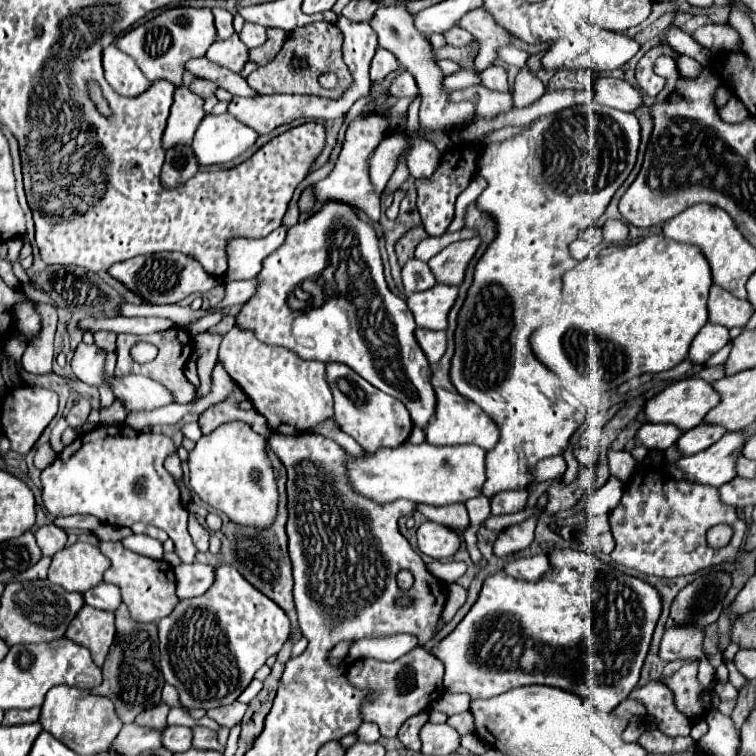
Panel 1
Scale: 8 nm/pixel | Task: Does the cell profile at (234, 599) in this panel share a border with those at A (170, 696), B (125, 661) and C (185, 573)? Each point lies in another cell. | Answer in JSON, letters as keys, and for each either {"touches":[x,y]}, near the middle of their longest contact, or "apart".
{"A":{"touches":[177,692]},"B":{"touches":[159,653]},"C":{"touches":[204,592]}}

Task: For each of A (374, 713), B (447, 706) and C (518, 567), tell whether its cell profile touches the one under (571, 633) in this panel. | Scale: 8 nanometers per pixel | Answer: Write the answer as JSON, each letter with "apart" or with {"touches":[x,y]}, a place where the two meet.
{"A":{"touches":[443,666]},"B":{"touches":[459,693]},"C":{"touches":[530,580]}}

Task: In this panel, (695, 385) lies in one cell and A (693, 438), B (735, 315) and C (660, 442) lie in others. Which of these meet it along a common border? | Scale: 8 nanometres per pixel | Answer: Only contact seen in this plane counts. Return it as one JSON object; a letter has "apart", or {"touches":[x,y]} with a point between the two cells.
{"A":{"touches":[693,427]},"B":"apart","C":{"touches":[666,423]}}

